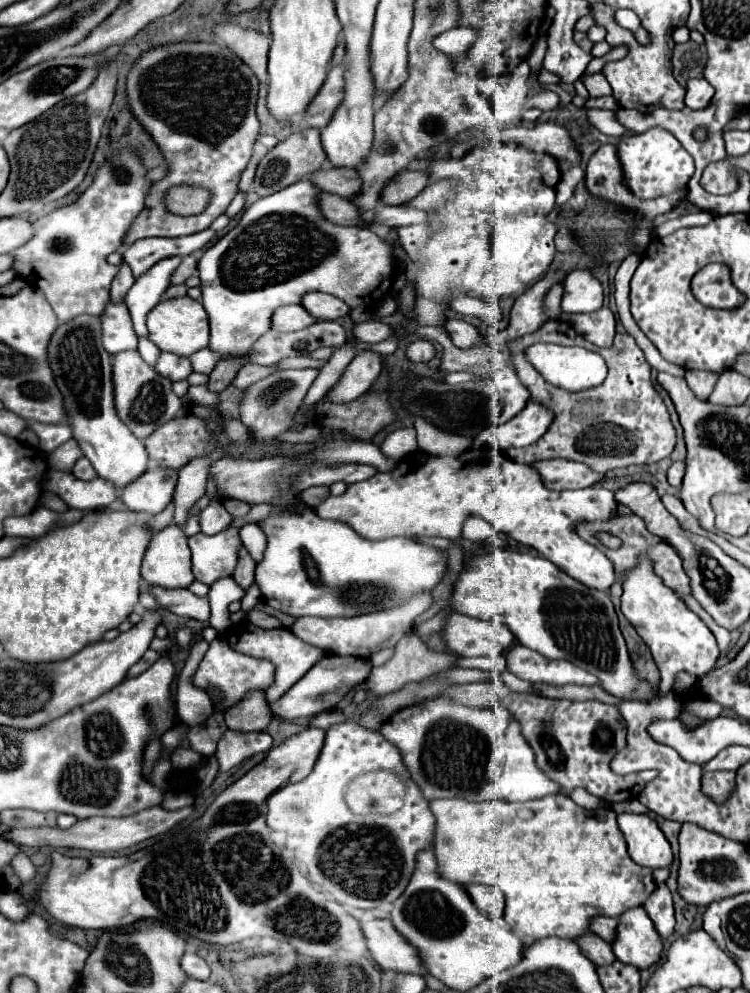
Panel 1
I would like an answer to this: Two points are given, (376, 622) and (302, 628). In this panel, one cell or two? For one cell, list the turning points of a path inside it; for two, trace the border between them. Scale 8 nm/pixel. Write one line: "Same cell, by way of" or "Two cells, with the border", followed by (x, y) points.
Same cell, by way of (338, 631)

